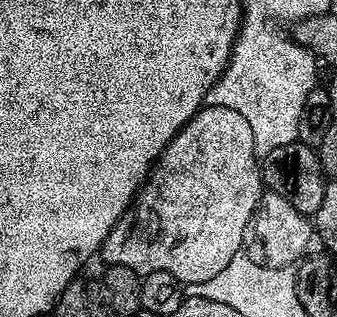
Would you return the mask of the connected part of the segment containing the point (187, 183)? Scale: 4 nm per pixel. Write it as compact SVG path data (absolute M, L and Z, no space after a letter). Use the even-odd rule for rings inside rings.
M205 106L200 108L194 114L194 118L190 118L190 122L186 122L186 126L182 126L182 130L178 130L178 134L174 134L174 138L162 150L162 154L153 164L152 171L149 172L144 185L140 187L140 191L132 199L132 205L122 214L119 222L112 227L110 234L106 234L104 245L100 247L99 251L99 255L104 256L103 263L105 265L126 266L144 278L154 271L166 271L167 274L172 275L176 281L184 286L210 282L210 278L222 274L222 270L226 270L226 266L230 266L230 262L235 256L241 255L248 224L252 221L252 215L256 212L256 207L260 204L260 198L266 191L264 180L260 176L260 161L261 157L254 146L254 134L251 133L246 118L242 118L242 114L238 114L238 110L230 110L227 106Z

